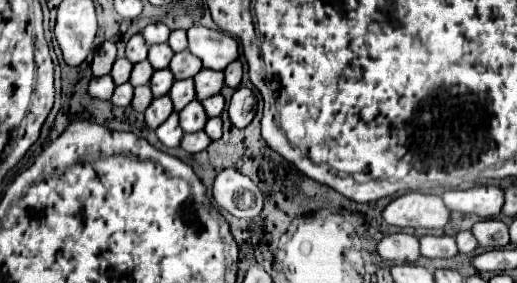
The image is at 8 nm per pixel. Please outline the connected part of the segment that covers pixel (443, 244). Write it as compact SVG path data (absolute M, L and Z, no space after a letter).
M419 236L421 254L427 258L451 258L457 254L457 244L453 236Z

